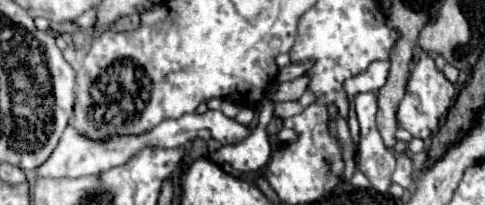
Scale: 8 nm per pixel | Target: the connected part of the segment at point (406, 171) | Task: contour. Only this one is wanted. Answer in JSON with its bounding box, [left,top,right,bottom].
[393,153,413,189]

